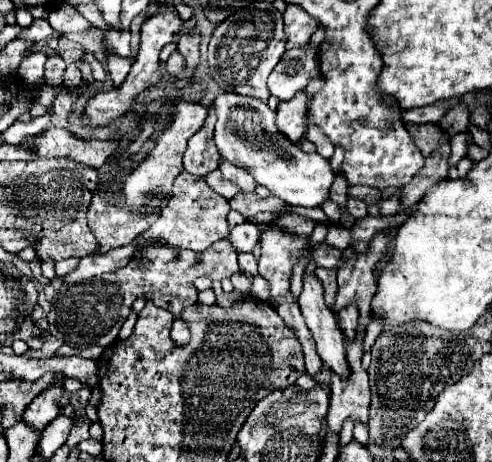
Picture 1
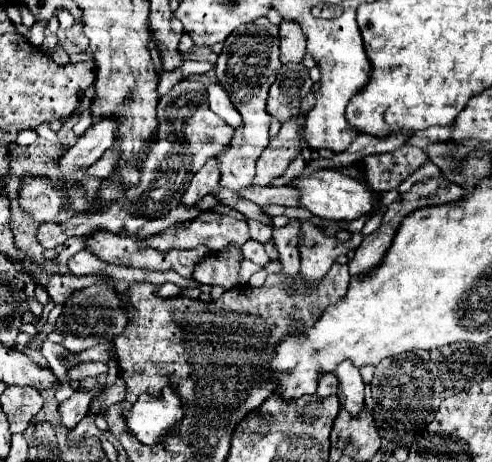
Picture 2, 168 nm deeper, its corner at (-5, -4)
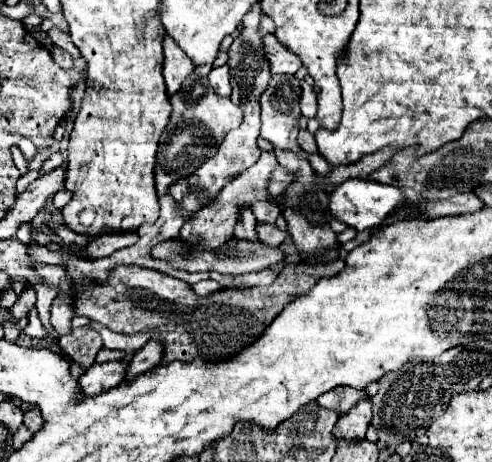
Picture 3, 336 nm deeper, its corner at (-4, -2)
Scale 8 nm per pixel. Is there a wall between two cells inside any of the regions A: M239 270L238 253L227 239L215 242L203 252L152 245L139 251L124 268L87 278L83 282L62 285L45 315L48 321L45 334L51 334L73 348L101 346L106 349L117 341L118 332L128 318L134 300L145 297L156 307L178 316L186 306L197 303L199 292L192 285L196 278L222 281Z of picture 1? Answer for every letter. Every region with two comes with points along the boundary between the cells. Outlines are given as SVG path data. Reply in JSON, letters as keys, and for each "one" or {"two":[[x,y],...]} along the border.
{"A":"one"}

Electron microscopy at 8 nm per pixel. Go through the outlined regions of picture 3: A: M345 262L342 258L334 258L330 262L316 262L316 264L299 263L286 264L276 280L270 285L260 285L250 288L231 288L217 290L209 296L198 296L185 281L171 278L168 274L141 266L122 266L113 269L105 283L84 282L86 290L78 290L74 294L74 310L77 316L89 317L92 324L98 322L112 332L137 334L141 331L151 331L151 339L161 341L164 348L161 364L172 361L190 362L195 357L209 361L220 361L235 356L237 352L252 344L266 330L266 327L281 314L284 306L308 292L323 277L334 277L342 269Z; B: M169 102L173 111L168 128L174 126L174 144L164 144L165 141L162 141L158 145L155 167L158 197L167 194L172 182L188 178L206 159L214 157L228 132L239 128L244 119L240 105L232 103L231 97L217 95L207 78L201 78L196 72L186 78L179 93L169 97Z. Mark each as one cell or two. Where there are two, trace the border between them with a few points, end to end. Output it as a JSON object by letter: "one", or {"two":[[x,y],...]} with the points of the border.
{"A":"one","B":"one"}

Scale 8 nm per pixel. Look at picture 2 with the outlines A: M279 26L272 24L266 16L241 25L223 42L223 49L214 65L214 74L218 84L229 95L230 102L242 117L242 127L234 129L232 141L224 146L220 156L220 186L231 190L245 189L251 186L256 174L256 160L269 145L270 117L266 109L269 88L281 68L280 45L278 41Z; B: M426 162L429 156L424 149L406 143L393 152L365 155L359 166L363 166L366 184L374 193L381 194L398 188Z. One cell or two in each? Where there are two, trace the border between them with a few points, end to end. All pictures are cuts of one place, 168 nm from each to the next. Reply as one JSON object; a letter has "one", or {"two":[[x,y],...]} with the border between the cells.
{"A":"one","B":"one"}

